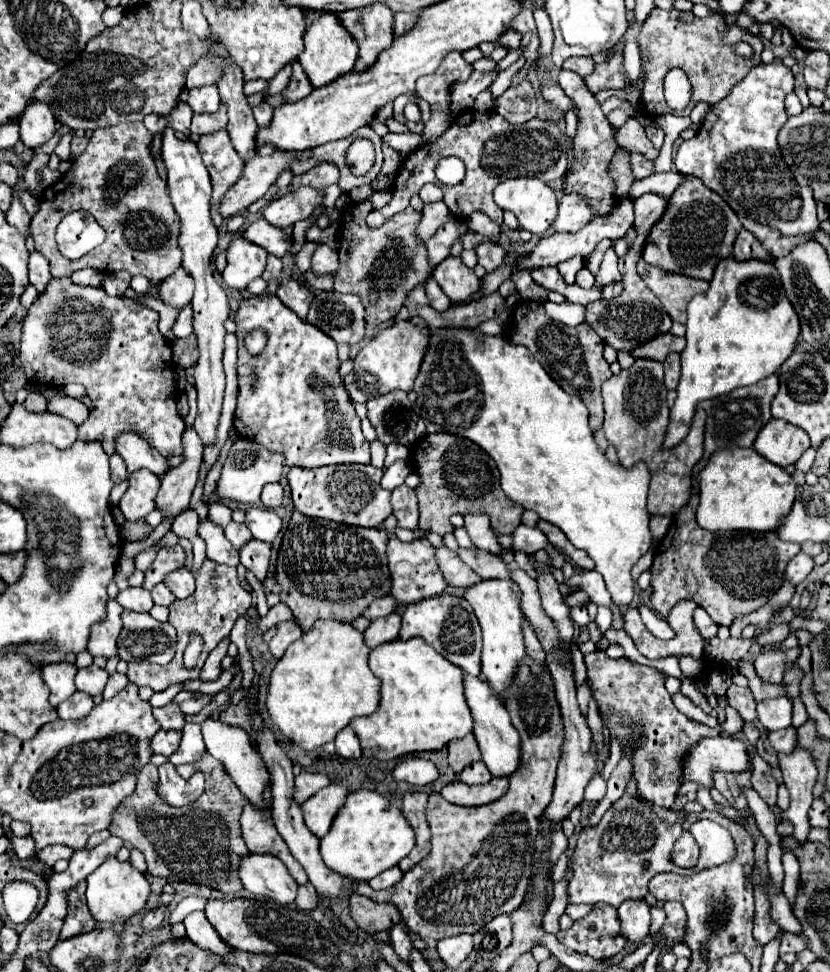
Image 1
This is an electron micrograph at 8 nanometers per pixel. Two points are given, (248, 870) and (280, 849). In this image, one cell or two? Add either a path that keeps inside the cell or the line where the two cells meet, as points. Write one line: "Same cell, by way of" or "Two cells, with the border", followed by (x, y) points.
Two cells, with the border (249, 853), (278, 857), (299, 885)

